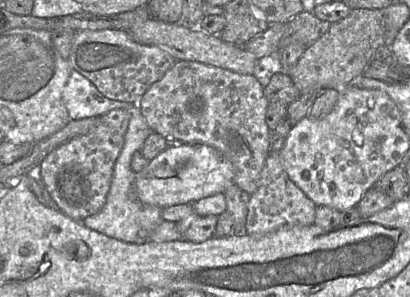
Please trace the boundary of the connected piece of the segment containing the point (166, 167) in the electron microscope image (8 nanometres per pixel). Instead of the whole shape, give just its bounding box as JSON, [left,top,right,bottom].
[135,144,234,209]

